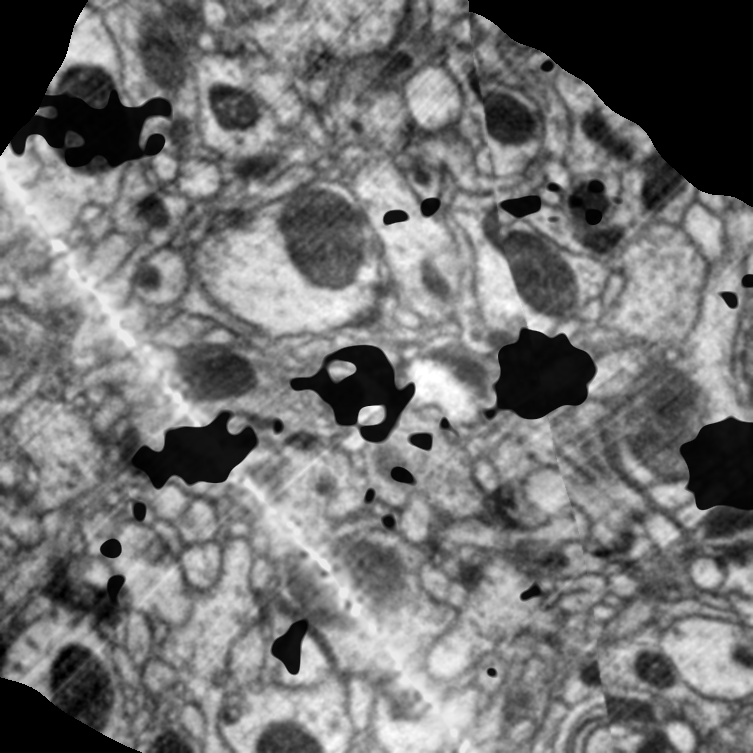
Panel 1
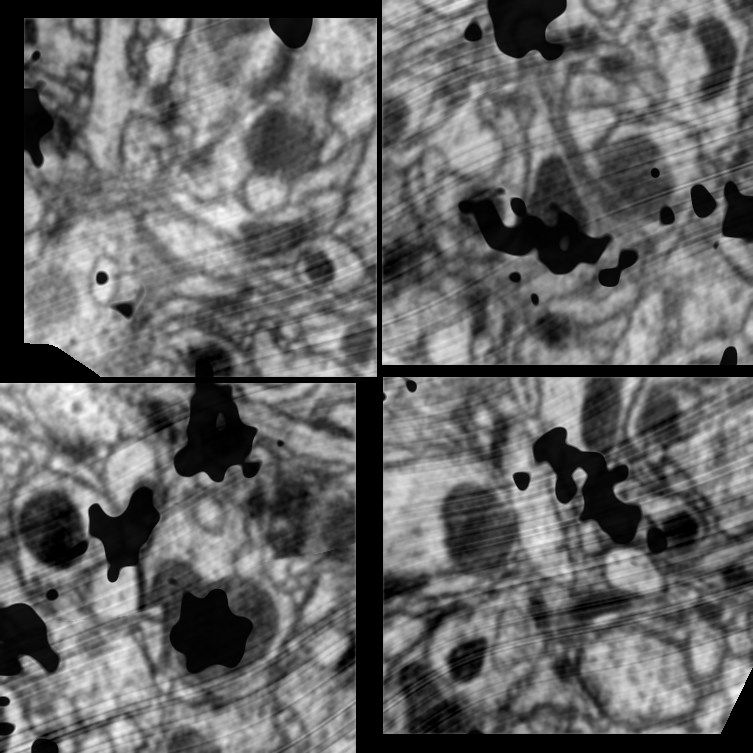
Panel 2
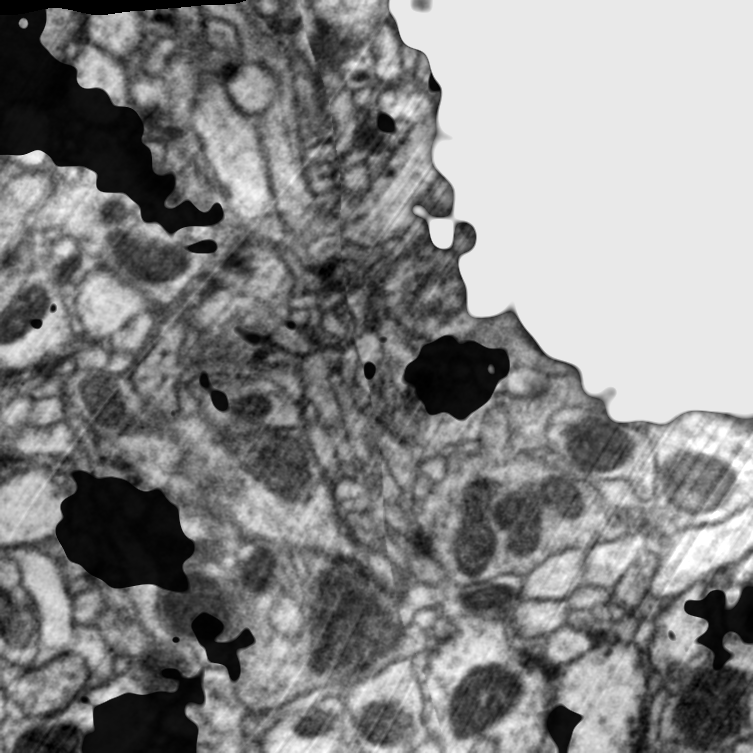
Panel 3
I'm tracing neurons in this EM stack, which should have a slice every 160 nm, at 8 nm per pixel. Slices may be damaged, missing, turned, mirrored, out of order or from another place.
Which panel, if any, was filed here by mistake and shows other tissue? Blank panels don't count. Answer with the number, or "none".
none

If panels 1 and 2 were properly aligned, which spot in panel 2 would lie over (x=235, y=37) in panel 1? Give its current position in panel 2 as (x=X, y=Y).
(x=516, y=703)

